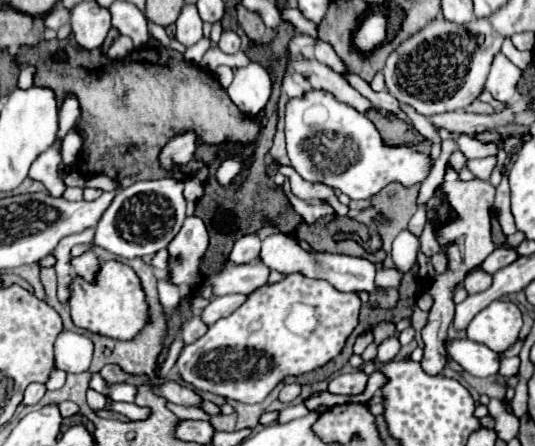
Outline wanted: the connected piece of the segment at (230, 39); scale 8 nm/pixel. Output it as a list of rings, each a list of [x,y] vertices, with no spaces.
[[[232,30],[228,32],[222,32],[222,38],[218,42],[218,48],[224,52],[224,54],[236,54],[240,50],[240,36]]]

